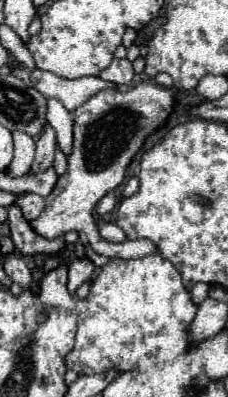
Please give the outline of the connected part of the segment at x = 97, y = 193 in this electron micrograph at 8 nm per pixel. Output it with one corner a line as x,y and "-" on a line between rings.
138,83
136,87
132,87
124,93
120,89
102,89
96,95
92,95
84,105
80,105
76,109
76,119
74,119
74,149
68,155
68,173
58,177
56,189
46,197
46,209
42,211
42,215
38,219
34,219
30,223
34,227
34,231
46,239
62,237
68,231
84,231
92,249
100,255
110,257
110,259
114,259
114,257
132,259
132,257
144,257
144,255
154,253
156,245
148,239
140,239
140,241
126,239
124,243
104,241
98,233
98,225
94,221
94,211
96,211
98,201
108,191
114,191
118,185
122,185
122,181
126,179
126,169
128,169
132,157
142,149
142,145
150,133
154,133
156,129
166,125
172,109
174,109
174,95
170,93
170,89
160,87
156,83

